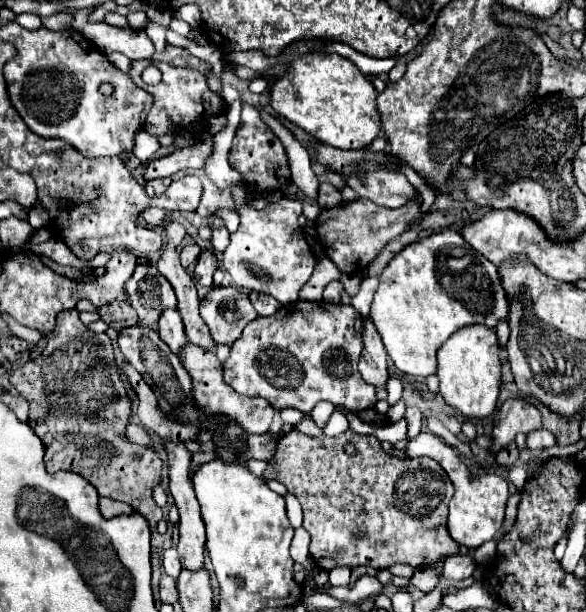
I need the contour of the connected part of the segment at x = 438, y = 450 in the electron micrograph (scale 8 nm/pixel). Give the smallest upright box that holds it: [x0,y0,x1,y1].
[403,431,509,549]

